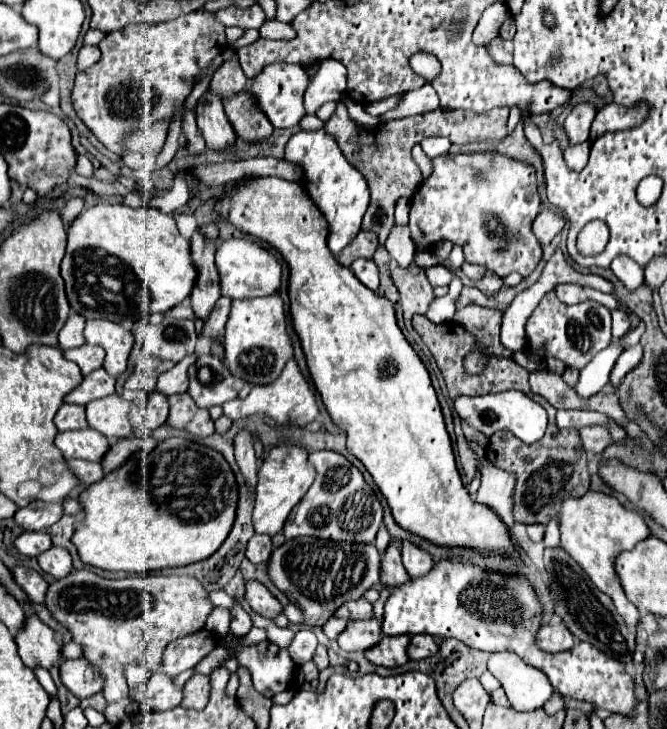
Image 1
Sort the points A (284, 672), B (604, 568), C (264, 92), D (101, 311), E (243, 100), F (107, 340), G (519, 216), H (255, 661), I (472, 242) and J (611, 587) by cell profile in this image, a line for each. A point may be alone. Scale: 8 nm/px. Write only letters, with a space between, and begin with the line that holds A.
A H
B J
C
D
E
F
G I

